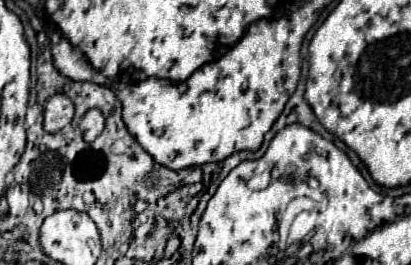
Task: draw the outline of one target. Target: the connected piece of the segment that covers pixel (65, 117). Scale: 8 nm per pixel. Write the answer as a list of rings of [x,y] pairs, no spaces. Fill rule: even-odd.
[[[53,95],[47,103],[45,103],[45,131],[47,133],[57,133],[63,127],[67,127],[71,123],[75,115],[75,105],[67,95]]]

